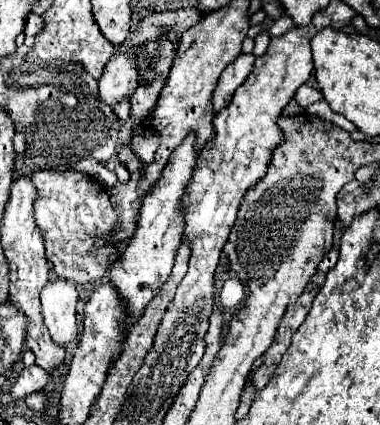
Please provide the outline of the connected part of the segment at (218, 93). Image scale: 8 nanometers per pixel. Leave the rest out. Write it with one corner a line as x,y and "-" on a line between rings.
241,53
239,61
235,61
235,65
229,65
221,77
219,77
219,83
215,87
215,93
213,93
213,111
221,111
223,107
227,107
227,101
231,101
235,89
239,85
245,83
245,79
249,77
251,69
253,69
253,63
255,63
255,57
253,55
245,55

